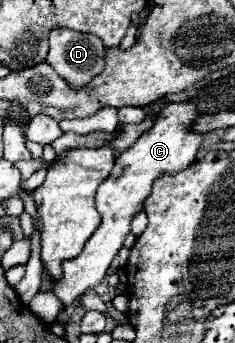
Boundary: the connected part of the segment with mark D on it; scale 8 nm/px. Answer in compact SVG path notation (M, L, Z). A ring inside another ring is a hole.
M56 28L50 32L48 42L50 42L50 52L46 56L46 62L76 90L88 84L94 76L98 76L104 70L106 48L98 36L74 32L68 28Z

